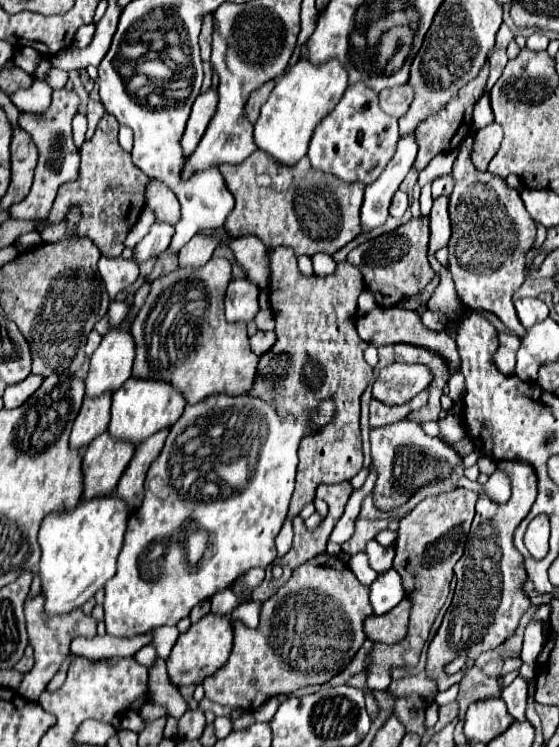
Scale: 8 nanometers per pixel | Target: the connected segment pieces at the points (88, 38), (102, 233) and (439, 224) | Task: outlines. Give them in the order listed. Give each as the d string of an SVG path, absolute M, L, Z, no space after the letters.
M93 23L82 25L75 34L73 46L81 49L87 47L92 41L95 29Z
M105 113L95 129L95 135L81 145L81 173L75 181L59 187L57 199L49 213L49 223L59 223L69 205L81 205L83 219L71 231L71 235L85 235L97 243L105 257L119 257L123 251L125 235L135 225L141 207L143 207L143 191L149 181L141 173L139 167L133 165L131 155L121 149L117 141L119 123L113 115Z
M437 197L433 201L431 209L431 243L429 243L429 253L435 257L435 253L443 247L447 247L449 237L451 237L451 221L447 213L449 199L447 197Z

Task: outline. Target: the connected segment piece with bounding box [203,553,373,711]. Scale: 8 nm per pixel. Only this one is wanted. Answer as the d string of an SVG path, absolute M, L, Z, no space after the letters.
M321 553L309 559L309 563L303 563L293 571L293 579L289 579L271 599L263 603L261 623L257 629L247 629L243 623L237 621L233 623L235 631L233 651L227 663L215 675L203 681L205 697L219 705L255 711L269 697L275 697L279 693L289 695L303 685L329 681L333 675L347 667L351 657L365 641L363 619L371 615L371 611L373 609L369 603L369 587L359 583L353 571L339 557Z

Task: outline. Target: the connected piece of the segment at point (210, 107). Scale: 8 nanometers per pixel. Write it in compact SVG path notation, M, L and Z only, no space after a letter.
M209 89L205 93L201 93L191 109L185 133L181 137L181 147L183 147L183 155L191 155L193 149L197 147L201 135L205 133L205 127L209 125L209 119L213 117L213 111L217 107L217 91Z

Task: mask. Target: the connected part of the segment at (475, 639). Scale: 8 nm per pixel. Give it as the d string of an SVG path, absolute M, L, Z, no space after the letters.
M499 461L497 469L507 473L511 479L511 499L505 505L499 505L485 495L479 497L465 553L455 565L457 587L453 601L443 617L437 635L429 643L425 673L437 681L439 691L449 689L463 677L463 673L445 673L445 667L453 659L465 655L467 663L463 671L473 667L481 653L495 649L515 633L521 615L531 607L531 599L523 589L523 583L529 577L523 565L523 555L513 545L513 533L525 519L537 497L537 477L533 467L523 461Z

